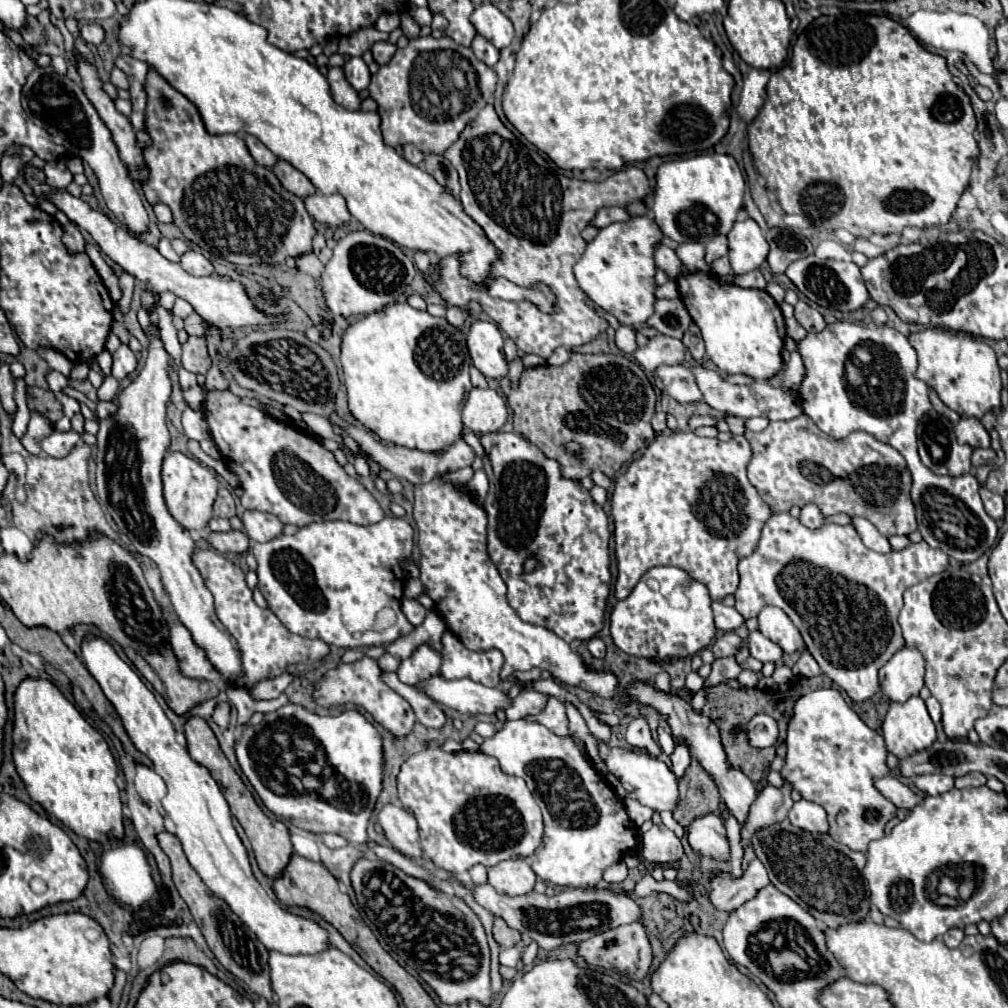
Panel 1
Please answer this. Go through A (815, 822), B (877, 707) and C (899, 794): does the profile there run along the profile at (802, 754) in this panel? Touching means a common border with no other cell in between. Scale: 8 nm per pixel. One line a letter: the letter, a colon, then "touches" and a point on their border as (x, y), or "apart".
A: touches (824, 811)
B: touches (860, 717)
C: touches (882, 793)

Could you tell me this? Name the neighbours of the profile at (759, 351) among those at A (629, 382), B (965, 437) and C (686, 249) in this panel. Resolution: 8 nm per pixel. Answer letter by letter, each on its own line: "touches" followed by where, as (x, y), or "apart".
A: apart
B: apart
C: touches (698, 272)

